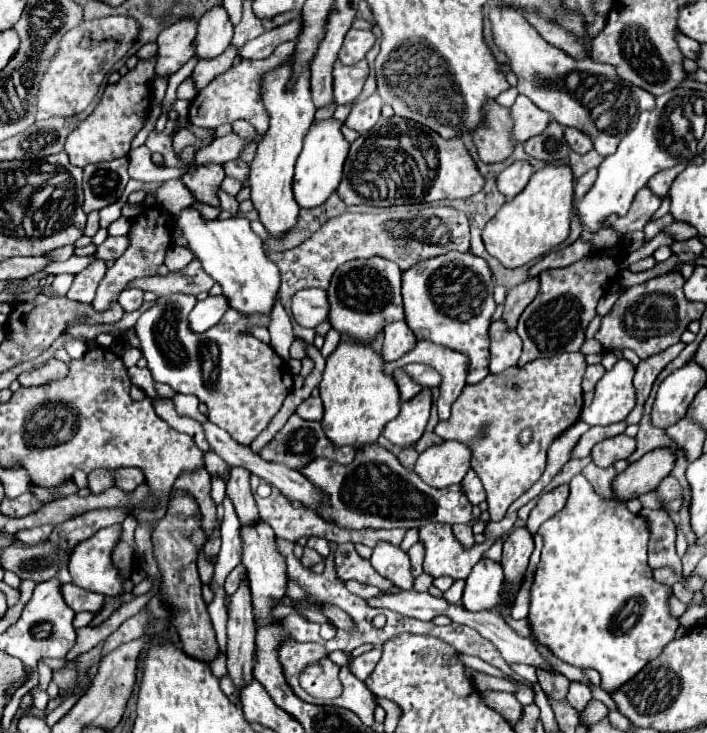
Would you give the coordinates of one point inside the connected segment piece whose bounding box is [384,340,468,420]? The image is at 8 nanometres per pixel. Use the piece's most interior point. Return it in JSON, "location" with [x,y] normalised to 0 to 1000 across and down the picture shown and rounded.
{"location":[641,501]}

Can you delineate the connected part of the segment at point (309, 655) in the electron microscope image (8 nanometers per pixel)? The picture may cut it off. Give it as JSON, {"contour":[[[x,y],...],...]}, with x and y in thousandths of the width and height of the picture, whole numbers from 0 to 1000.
{"contour":[[[402,870],[393,881],[393,900],[402,911],[402,922],[405,922],[405,930],[407,936],[413,939],[413,944],[430,955],[430,958],[438,958],[438,960],[461,960],[458,955],[450,955],[438,947],[433,947],[424,933],[421,933],[421,920],[424,920],[424,911],[427,909],[436,909],[438,903],[447,903],[453,898],[458,898],[464,889],[453,881],[453,879],[444,879],[444,876],[421,876],[416,870]]]}

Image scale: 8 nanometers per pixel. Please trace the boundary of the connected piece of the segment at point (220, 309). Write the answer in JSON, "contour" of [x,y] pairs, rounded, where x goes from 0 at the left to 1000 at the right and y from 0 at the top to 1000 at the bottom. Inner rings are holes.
{"contour":[[[294,404],[289,409],[283,409],[274,423],[269,426],[269,447],[274,453],[289,453],[294,450],[297,445],[308,442],[308,437],[314,434],[314,428],[322,423],[320,417],[320,407],[311,404]]]}

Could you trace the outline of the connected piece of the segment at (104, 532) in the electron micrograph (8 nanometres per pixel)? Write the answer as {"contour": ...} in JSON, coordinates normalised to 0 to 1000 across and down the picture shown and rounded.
{"contour":[[[161,715],[161,718],[139,723],[133,731],[127,731],[127,734],[116,737],[110,745],[105,745],[102,759],[99,759],[99,769],[96,769],[102,797],[122,802],[127,808],[147,810],[147,813],[170,813],[173,808],[187,808],[190,794],[184,789],[175,789],[173,780],[158,767],[158,750],[170,739],[170,729],[173,729],[173,718]]]}

